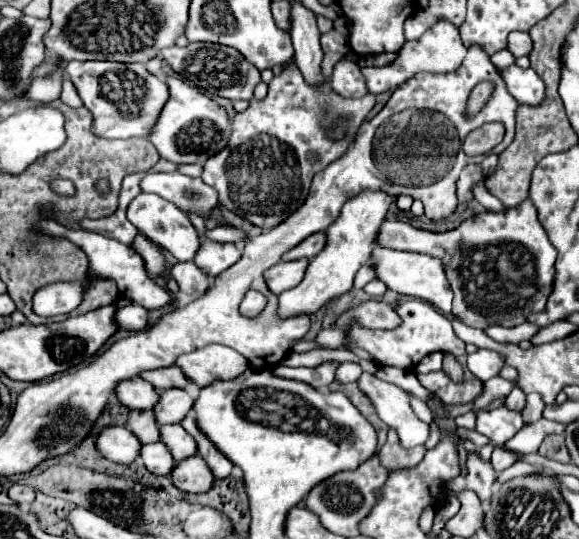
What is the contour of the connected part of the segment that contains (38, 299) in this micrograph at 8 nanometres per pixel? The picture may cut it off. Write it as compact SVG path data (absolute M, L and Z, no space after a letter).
M55 282L33 296L33 310L39 316L57 316L75 310L81 304L83 288L79 282Z

